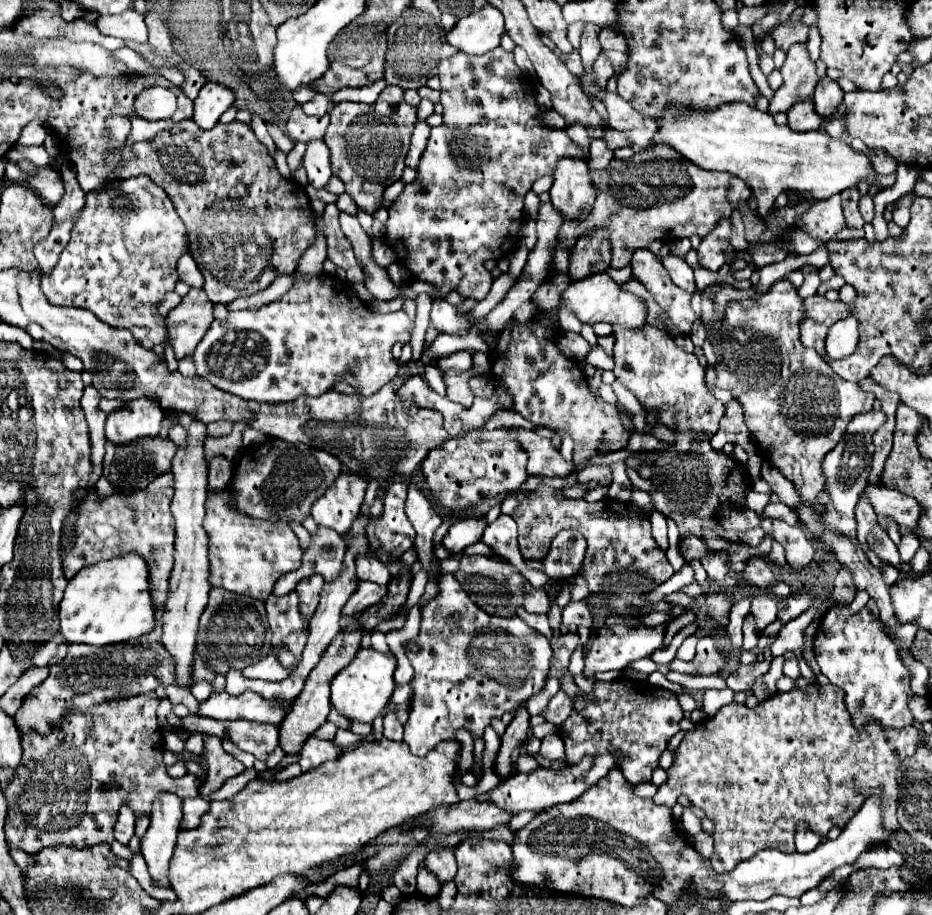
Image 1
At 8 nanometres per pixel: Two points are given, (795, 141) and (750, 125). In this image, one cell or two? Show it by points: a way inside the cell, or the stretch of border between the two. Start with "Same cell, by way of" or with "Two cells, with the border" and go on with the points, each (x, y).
Same cell, by way of (771, 138)

